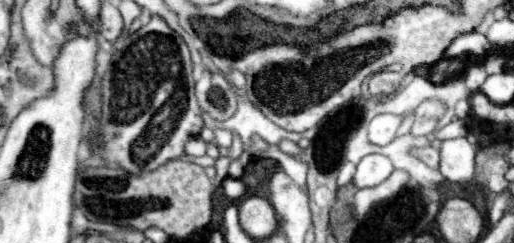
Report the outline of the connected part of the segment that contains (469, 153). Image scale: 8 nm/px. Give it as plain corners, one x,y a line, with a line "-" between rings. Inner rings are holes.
450,138
440,144
440,172
450,182
474,180
476,148
466,138

